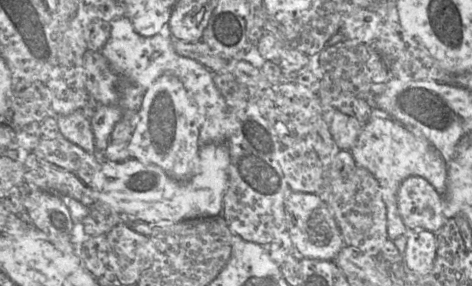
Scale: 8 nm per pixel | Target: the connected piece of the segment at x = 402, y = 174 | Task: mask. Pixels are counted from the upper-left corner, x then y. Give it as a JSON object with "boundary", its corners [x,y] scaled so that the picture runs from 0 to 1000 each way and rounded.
{"boundary":[[[794,392],[769,437],[742,531],[754,577],[784,598],[805,643],[820,734],[820,822],[826,839],[835,843],[845,825],[875,808],[858,790],[843,731],[841,675],[856,626],[890,615],[939,689],[947,675],[947,566],[905,486],[820,402]]]}

